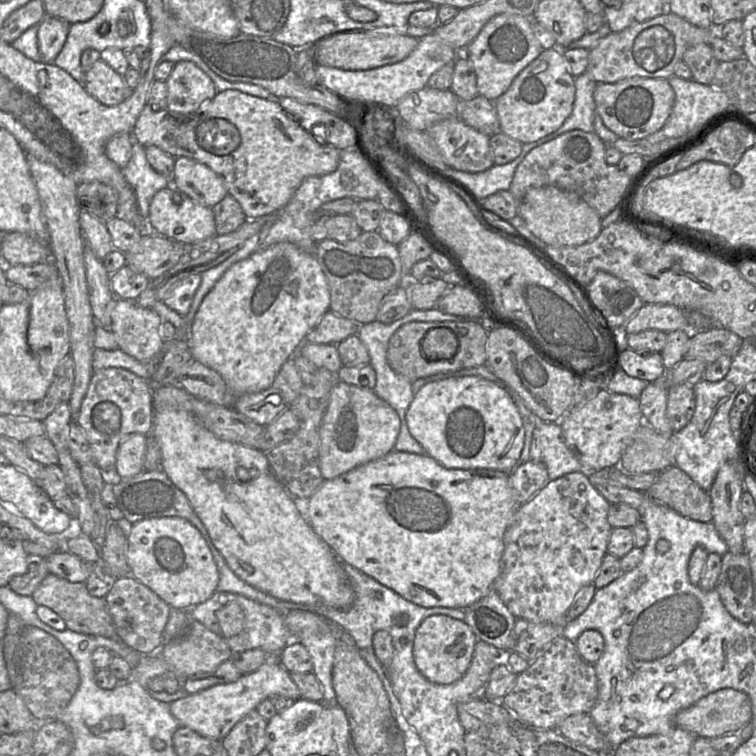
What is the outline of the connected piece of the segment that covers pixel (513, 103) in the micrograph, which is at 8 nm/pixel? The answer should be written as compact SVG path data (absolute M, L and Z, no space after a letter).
M546 49L523 69L508 90L494 101L499 131L527 144L558 130L570 116L576 94L575 76L571 73L563 50Z

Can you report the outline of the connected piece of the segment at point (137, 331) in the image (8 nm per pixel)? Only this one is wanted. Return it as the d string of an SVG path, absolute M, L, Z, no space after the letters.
M114 299L110 330L116 337L118 349L143 363L155 363L164 351L164 342L160 337L162 322L152 308L140 307L134 300Z

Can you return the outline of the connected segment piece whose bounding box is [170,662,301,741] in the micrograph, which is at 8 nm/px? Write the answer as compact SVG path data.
M280 662L262 664L257 670L243 674L238 680L225 684L217 684L200 692L188 694L170 703L172 715L181 726L187 726L202 736L221 740L249 712L266 698L283 695L291 701L301 697L297 685Z

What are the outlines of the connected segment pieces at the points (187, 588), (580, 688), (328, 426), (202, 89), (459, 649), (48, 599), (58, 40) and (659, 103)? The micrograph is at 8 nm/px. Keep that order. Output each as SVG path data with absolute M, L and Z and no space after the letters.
M162 517L128 523L130 525L126 558L132 576L171 608L190 610L216 592L219 582L216 563L201 533L189 520Z
M561 635L544 647L527 669L517 676L514 687L500 701L515 716L519 725L549 730L556 729L561 721L571 715L589 714L597 698L598 684L593 664L580 656L574 642Z
M336 380L320 425L319 467L323 479L334 479L355 467L379 459L391 452L394 449L400 426L401 422L397 412L379 398L373 389Z
M191 61L176 62L166 79L167 108L187 114L218 93L212 79Z
M446 615L429 616L415 631L412 649L415 665L429 681L437 684L451 684L466 673L477 640L473 631L464 621Z
M49 574L31 597L38 606L46 606L58 614L64 620L68 630L121 641L115 631L105 598L91 596L84 582L72 583L56 575Z
M50 15L38 24L38 48L42 62L54 63L65 44L69 26L67 21Z
M633 77L616 83L598 83L594 102L604 125L619 138L640 140L659 131L671 115L675 93L663 78Z

